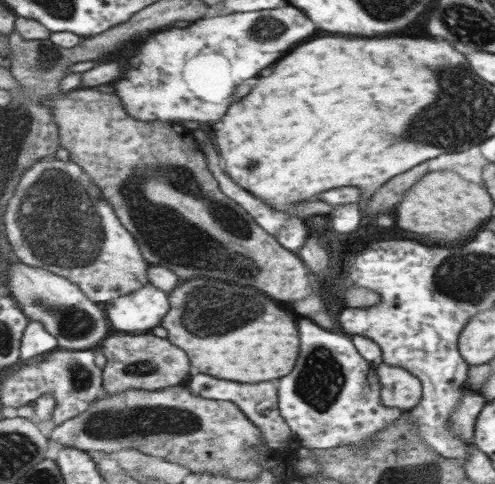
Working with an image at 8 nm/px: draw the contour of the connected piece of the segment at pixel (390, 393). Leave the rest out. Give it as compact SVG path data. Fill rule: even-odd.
M384 363L376 368L383 385L383 405L410 412L423 400L423 382L406 370Z

